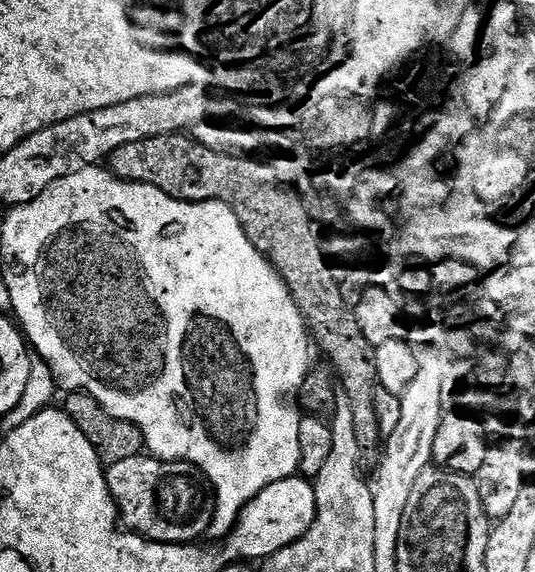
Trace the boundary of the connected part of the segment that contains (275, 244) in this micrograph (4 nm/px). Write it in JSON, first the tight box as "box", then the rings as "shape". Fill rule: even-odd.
{"box":[107,132,383,456],"shape":[[[185,132],[155,136],[151,140],[135,140],[135,144],[123,144],[123,148],[109,155],[107,166],[116,178],[122,178],[124,182],[151,184],[167,192],[167,196],[186,202],[225,202],[233,209],[235,216],[239,216],[239,224],[243,224],[243,232],[247,232],[247,240],[251,240],[257,251],[264,254],[265,259],[277,269],[278,276],[293,293],[295,304],[305,317],[305,325],[316,349],[318,346],[329,357],[328,365],[339,383],[340,393],[345,394],[347,404],[351,404],[355,440],[359,440],[362,455],[369,456],[376,450],[378,453],[382,449],[383,439],[379,432],[379,419],[375,417],[375,392],[378,388],[375,368],[377,351],[369,343],[367,336],[363,336],[363,328],[359,328],[355,311],[343,301],[339,292],[339,274],[329,267],[331,262],[323,249],[322,239],[319,234],[317,238],[316,232],[313,231],[313,218],[305,207],[306,199],[273,171],[269,160],[262,160],[257,156],[234,156],[215,152],[211,148],[203,148],[203,144],[199,144]]]}

